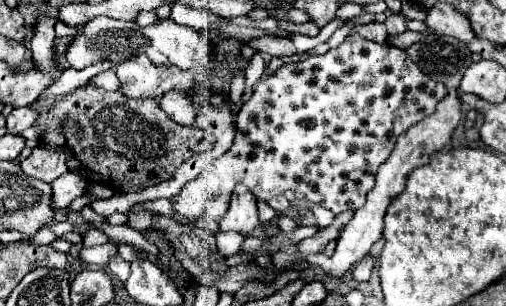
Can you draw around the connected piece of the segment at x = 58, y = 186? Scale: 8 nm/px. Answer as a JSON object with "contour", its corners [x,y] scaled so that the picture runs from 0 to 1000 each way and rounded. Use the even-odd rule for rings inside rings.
{"contour":[[[128,562],[109,595],[101,595],[101,614],[105,614],[105,673],[132,680],[140,667],[140,654],[168,634],[172,595],[164,575],[148,569],[148,562]]]}

